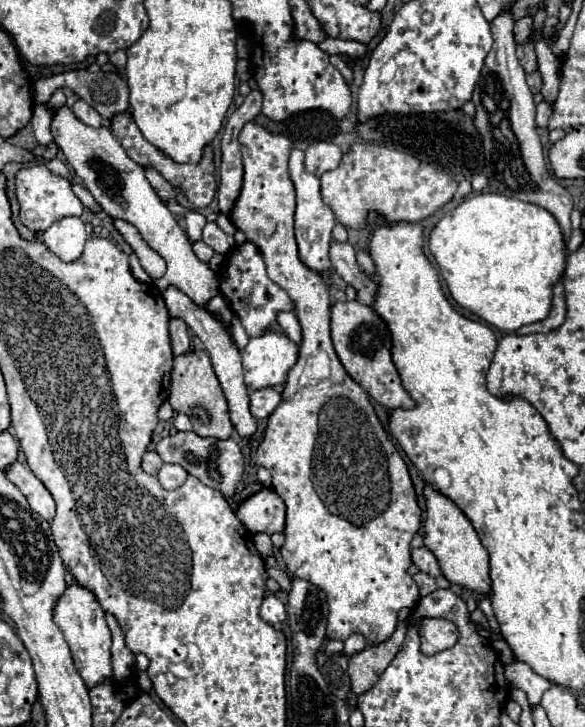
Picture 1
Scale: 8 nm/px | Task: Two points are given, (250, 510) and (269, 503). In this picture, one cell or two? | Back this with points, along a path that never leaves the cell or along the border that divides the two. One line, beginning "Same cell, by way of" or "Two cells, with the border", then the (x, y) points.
Same cell, by way of (260, 507)

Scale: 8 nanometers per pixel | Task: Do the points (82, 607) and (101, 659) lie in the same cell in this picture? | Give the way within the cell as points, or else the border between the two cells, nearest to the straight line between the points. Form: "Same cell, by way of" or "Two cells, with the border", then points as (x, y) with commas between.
Same cell, by way of (92, 634)

